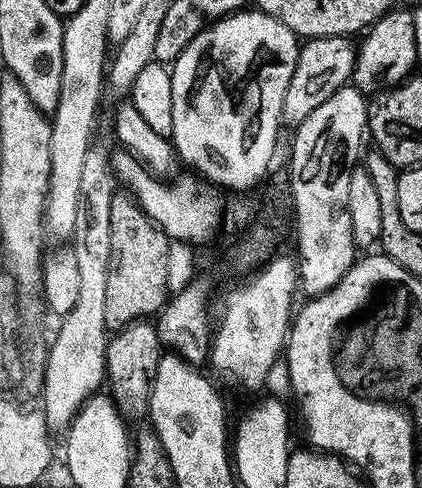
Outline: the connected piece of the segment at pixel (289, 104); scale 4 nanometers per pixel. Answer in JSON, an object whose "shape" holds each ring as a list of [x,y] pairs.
{"shape":[[[323,36],[313,40],[305,39],[300,44],[294,74],[290,78],[290,86],[286,86],[286,98],[282,102],[282,124],[285,129],[296,129],[311,112],[322,106],[322,102],[326,102],[326,98],[330,98],[330,94],[351,81],[357,49],[357,45],[352,43],[346,36]]]}

